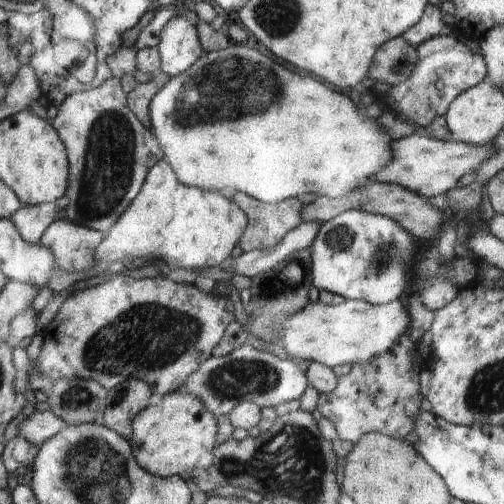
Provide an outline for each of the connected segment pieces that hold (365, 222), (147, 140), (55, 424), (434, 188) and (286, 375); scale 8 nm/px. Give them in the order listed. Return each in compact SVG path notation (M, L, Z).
M346 210L329 222L324 222L319 226L316 239L310 247L314 294L324 290L342 296L343 299L362 300L373 305L384 305L400 299L408 278L408 262L414 252L414 242L408 233L396 220L364 210Z
M110 77L92 90L70 94L52 120L70 150L70 183L66 192L66 220L107 234L140 192L148 170L165 154L157 136L146 128L128 106L121 78Z
M35 411L29 418L24 418L19 435L38 447L42 446L42 442L50 441L54 434L62 433L62 428L66 426L65 420L51 411Z
M420 130L414 131L414 134L406 138L393 140L393 161L373 180L404 186L425 195L426 198L436 197L450 192L464 175L477 170L490 154L494 154L492 146L493 142L490 145L477 146L454 137L452 140L441 140L427 136Z
M246 343L227 356L210 357L181 390L200 398L214 416L221 418L239 403L252 403L262 409L300 399L308 386L305 372L290 358L282 360Z

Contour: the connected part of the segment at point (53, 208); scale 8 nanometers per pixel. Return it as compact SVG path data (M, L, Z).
M56 201L38 205L21 204L10 220L22 240L38 243L48 226L56 221L56 216L60 211L61 208L58 207Z

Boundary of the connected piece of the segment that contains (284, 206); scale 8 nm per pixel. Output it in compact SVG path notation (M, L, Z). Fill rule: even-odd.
M236 194L234 202L238 202L246 214L250 214L250 230L246 230L246 238L242 238L244 253L276 248L290 230L303 222L301 212L304 204L298 197L269 204L246 194Z

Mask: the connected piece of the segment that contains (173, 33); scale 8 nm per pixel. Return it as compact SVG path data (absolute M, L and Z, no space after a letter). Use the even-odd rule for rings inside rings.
M178 14L164 26L158 37L161 71L176 77L185 72L204 53L194 24Z

